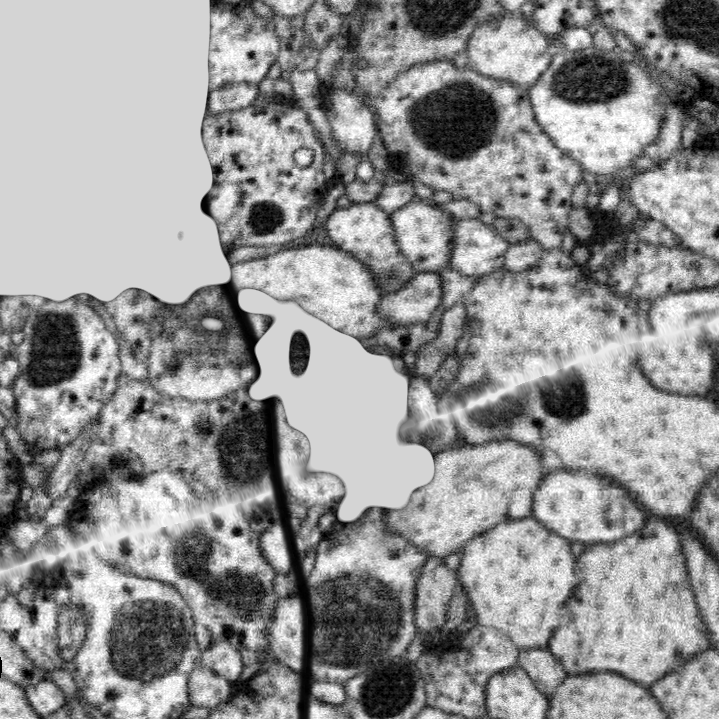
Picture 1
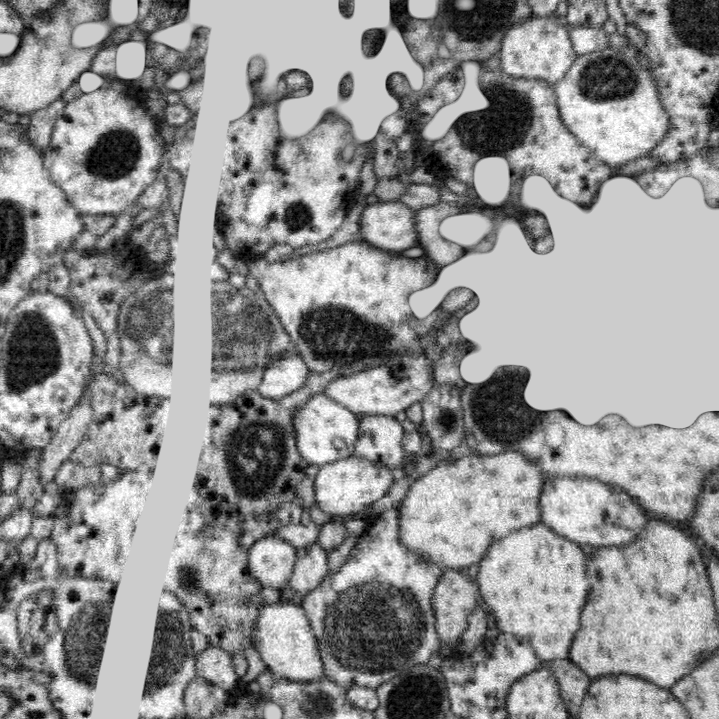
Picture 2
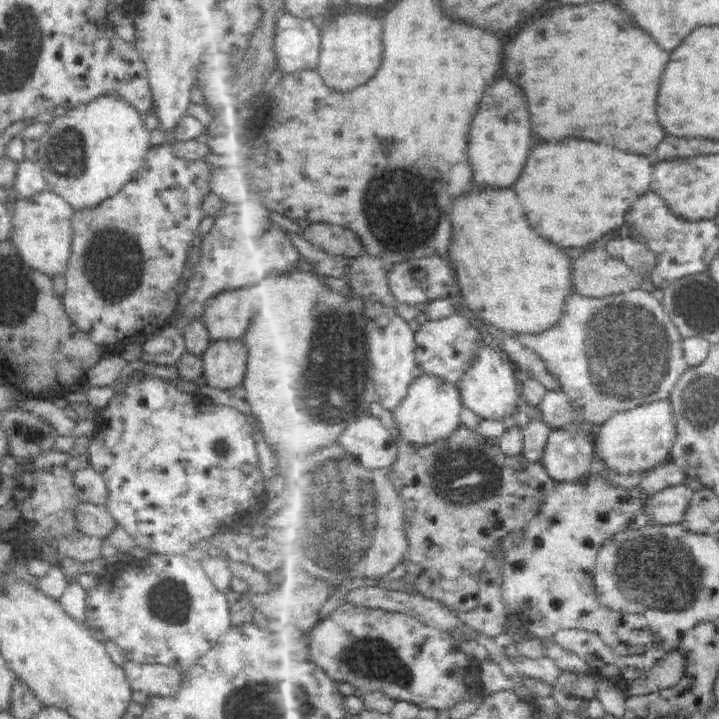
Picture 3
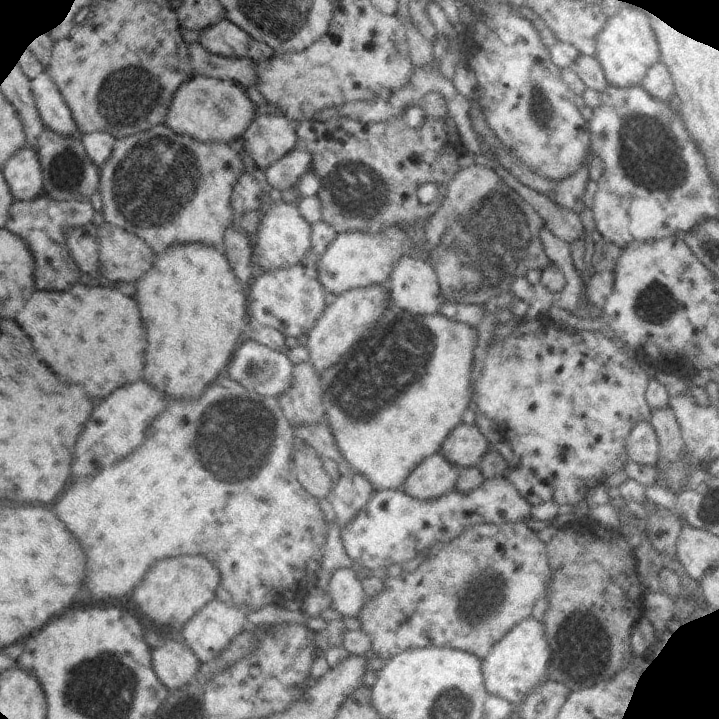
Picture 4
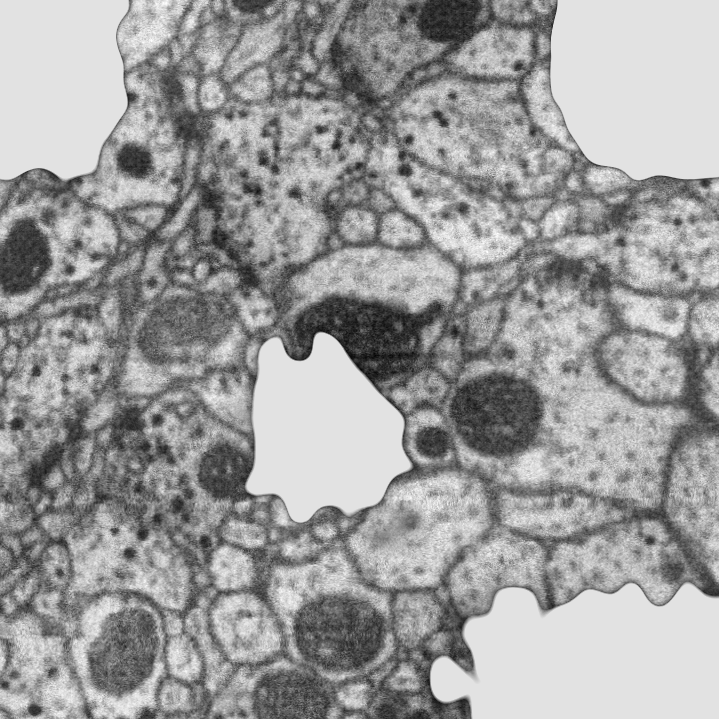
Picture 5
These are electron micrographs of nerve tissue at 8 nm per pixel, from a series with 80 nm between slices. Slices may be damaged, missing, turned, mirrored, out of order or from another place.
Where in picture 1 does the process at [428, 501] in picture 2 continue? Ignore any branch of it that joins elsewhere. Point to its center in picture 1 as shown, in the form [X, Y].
[451, 498]

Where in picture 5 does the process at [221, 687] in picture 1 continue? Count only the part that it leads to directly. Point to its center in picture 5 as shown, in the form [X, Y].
[175, 697]

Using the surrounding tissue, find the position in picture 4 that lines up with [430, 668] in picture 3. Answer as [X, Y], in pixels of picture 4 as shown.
[509, 71]

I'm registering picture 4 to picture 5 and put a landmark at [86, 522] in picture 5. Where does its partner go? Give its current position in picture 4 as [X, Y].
[397, 44]

